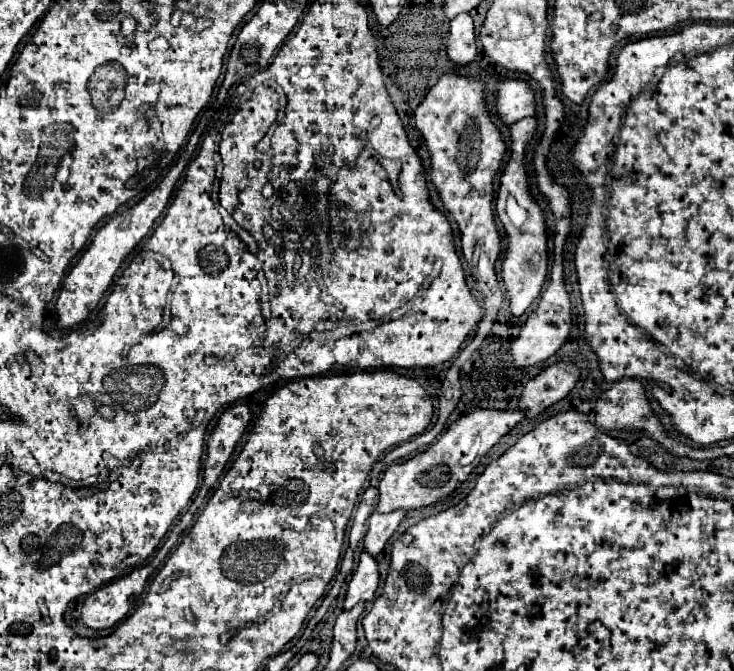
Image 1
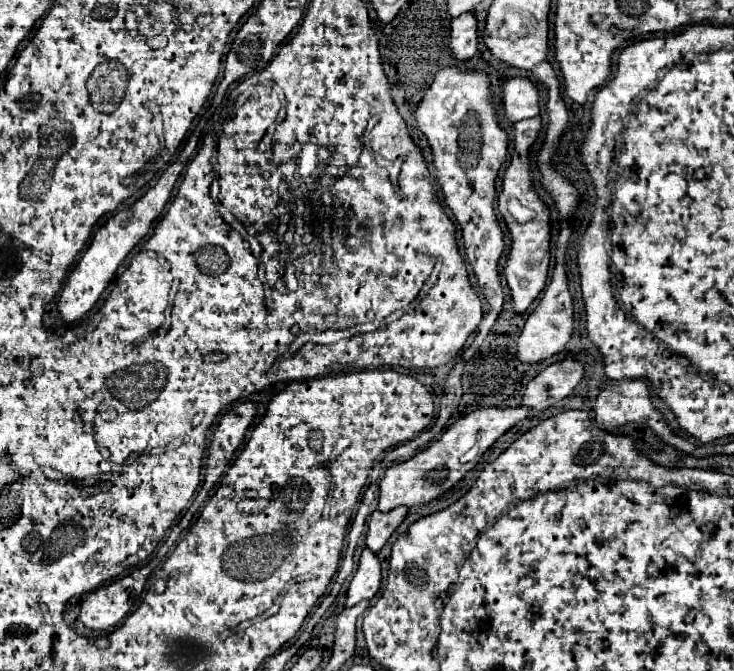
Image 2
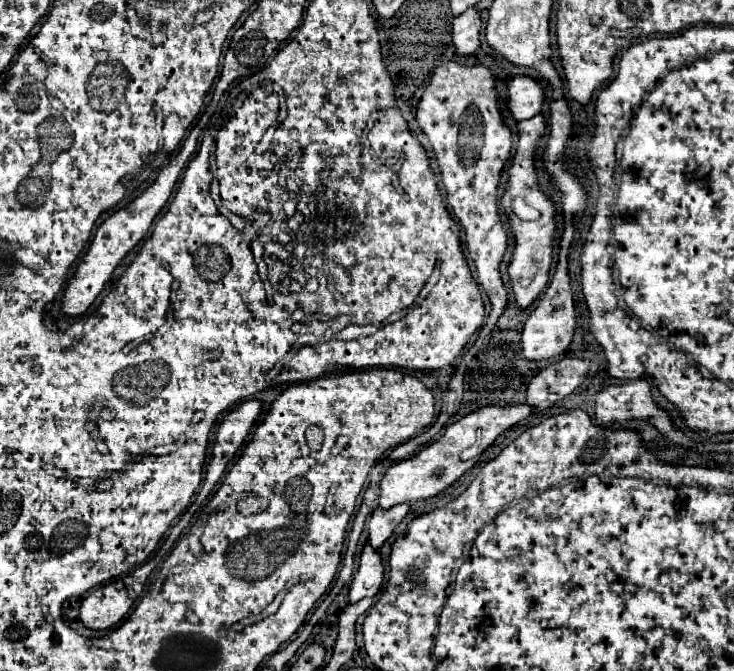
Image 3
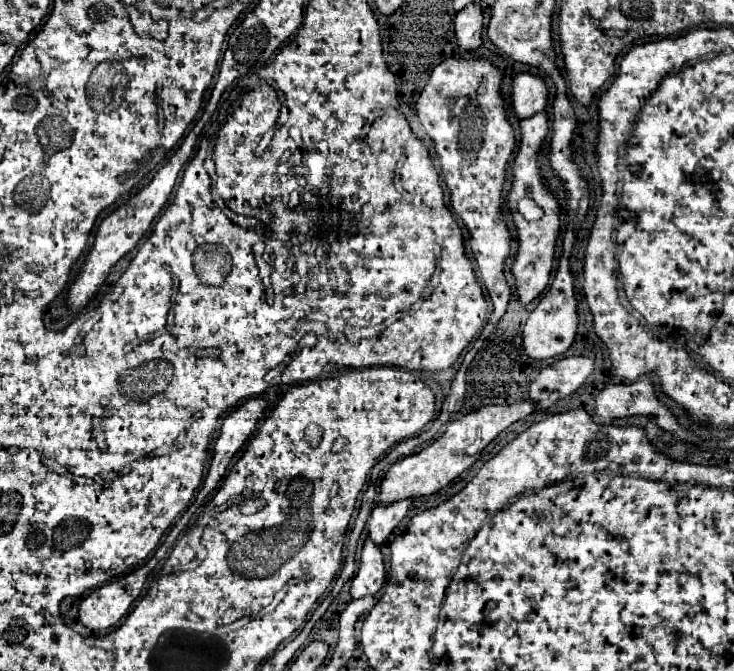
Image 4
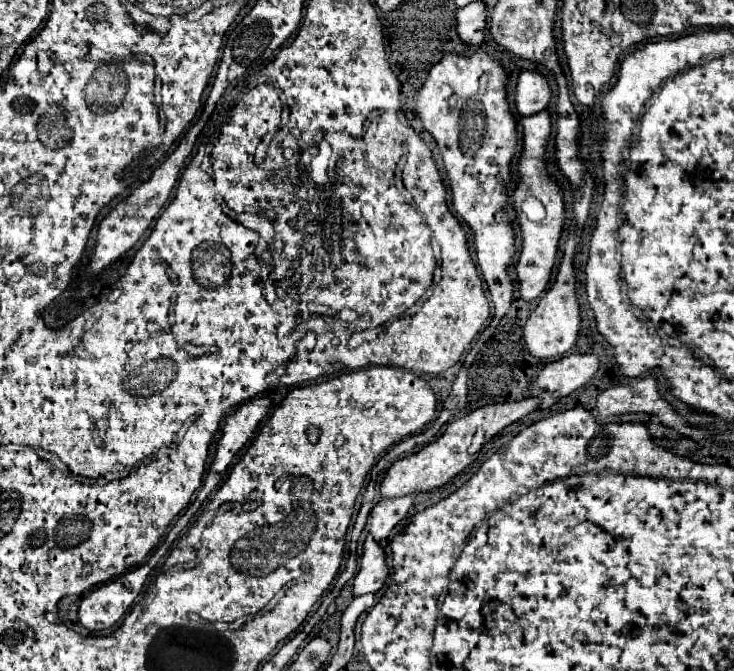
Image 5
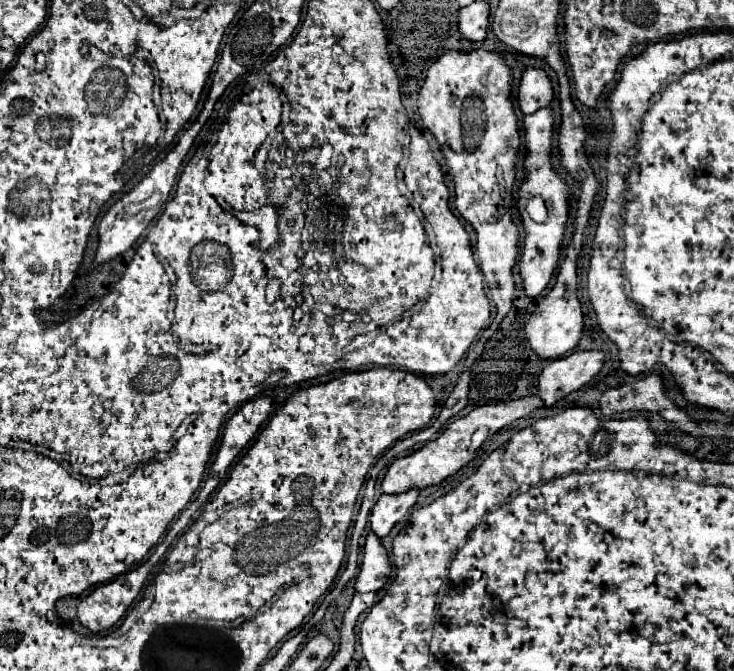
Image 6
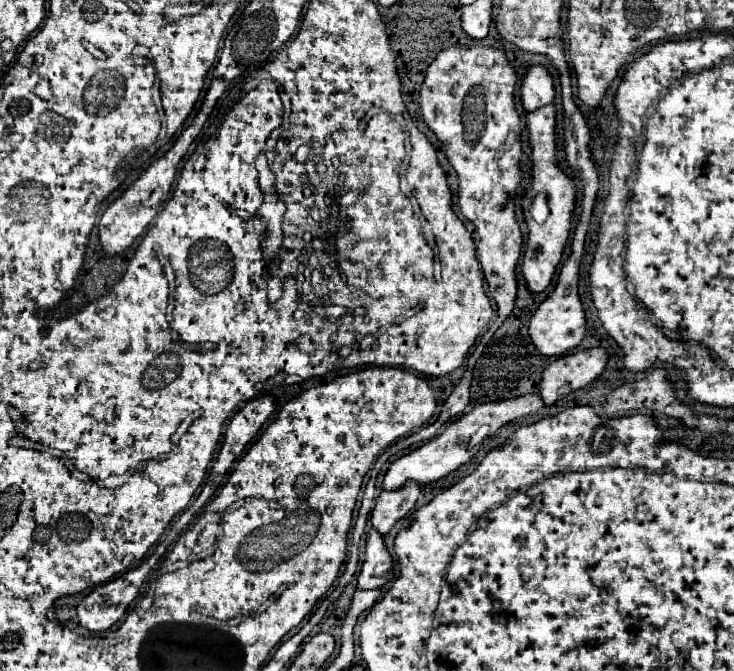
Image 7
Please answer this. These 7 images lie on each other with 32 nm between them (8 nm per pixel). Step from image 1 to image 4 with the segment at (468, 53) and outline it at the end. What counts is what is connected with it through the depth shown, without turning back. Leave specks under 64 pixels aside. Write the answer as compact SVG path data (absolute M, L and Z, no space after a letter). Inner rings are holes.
M468 4L454 18L456 38L460 48L474 50L482 44L482 26L484 26L484 10L480 4Z

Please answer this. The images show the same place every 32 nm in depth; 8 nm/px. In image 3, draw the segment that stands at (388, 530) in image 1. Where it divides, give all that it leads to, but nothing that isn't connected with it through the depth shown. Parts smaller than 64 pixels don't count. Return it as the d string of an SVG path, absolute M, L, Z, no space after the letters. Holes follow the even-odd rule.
M406 502L396 504L388 510L376 508L368 520L368 542L374 548L380 548L390 538L394 528L402 522L402 518L408 514L408 510L410 510L410 504L406 504Z

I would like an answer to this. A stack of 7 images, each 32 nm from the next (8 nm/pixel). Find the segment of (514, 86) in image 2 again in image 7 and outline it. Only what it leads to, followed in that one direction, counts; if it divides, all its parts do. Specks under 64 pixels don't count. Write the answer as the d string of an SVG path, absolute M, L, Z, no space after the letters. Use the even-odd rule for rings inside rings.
M536 64L528 68L522 80L520 94L522 94L522 106L526 112L542 108L544 104L550 104L554 100L554 78L546 70L546 66Z

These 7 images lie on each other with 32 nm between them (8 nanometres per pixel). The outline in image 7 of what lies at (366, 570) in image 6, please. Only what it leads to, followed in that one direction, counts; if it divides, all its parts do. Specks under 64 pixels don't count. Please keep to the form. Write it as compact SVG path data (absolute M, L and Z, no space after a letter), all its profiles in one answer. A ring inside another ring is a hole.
M374 528L368 530L366 558L358 576L358 588L380 588L394 578L394 558L384 544L384 536Z

